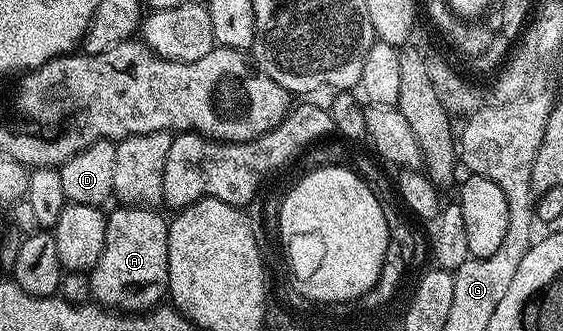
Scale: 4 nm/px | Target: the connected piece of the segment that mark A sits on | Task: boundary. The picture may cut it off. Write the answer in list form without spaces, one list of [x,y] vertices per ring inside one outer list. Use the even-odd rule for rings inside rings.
[[[118,204],[116,208],[110,208],[105,218],[103,255],[87,274],[92,300],[118,313],[145,313],[162,304],[169,292],[169,221],[161,218],[157,209],[144,209],[142,205]]]

